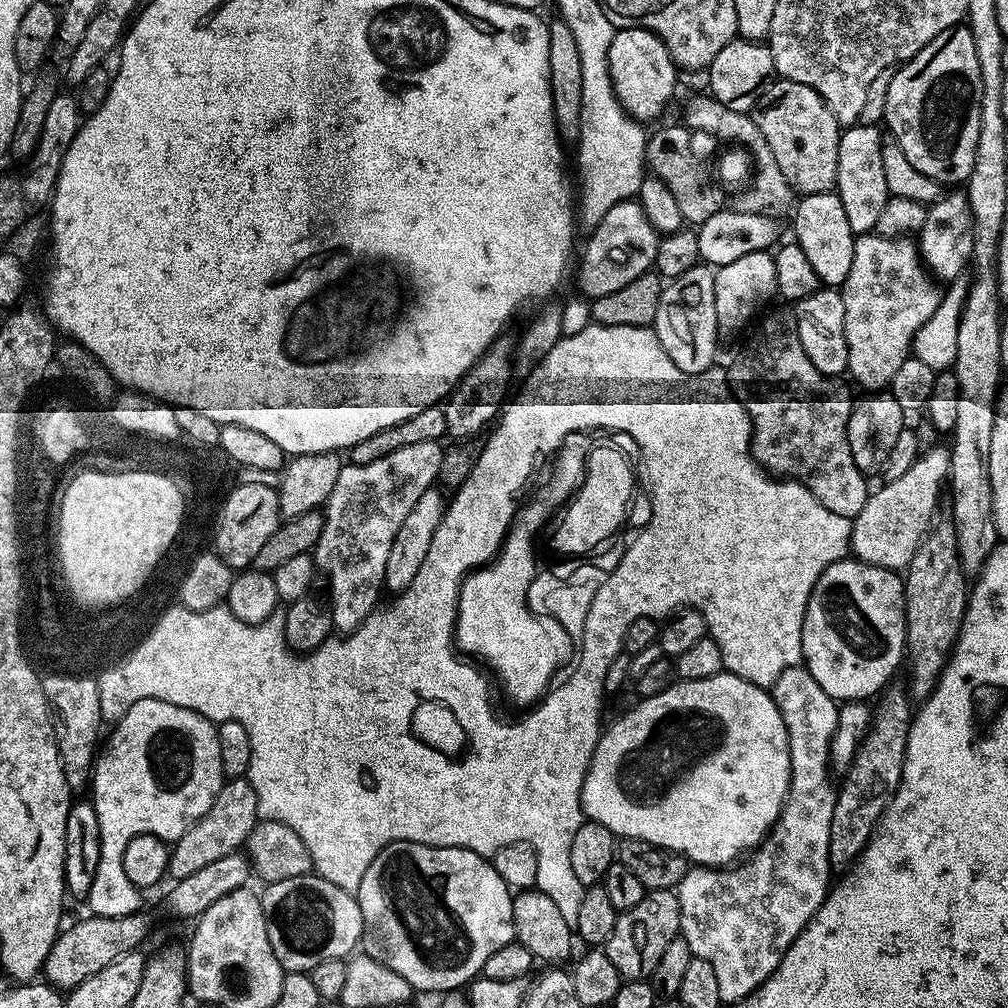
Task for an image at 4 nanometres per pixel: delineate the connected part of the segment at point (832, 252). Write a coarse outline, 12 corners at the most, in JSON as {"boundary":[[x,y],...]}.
{"boundary":[[835,191],[795,205],[795,243],[821,285],[842,286],[856,236]]}

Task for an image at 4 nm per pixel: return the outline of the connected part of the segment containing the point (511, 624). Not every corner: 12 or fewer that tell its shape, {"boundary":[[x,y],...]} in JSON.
{"boundary":[[544,512],[465,577],[457,647],[529,707],[574,642],[528,608]]}

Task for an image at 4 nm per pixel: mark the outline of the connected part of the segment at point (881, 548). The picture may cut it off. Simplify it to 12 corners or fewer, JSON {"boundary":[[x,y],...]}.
{"boundary":[[921,451],[852,520],[851,555],[906,569],[937,519],[950,451]]}

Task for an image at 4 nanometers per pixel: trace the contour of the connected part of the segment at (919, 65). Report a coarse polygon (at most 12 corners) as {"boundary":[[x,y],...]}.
{"boundary":[[967,26],[893,71],[883,123],[914,170],[974,170],[982,74]]}

